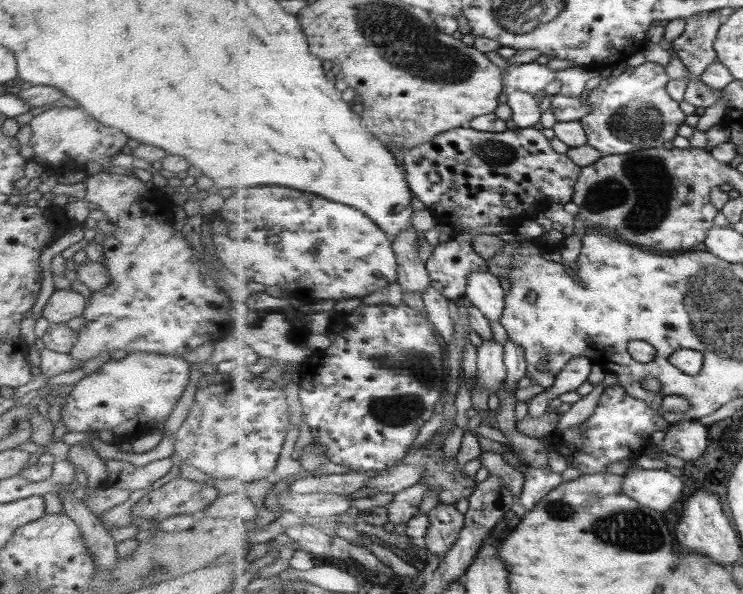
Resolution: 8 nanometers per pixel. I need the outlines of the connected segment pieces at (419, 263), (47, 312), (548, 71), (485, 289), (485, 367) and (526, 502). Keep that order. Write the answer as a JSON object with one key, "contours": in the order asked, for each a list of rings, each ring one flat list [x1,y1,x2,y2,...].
{"contours":[[[410,227,401,232,396,238,396,257,399,258,399,281,405,292,421,292,432,286,433,280,427,267,427,262,420,258,418,244,420,238,417,230]],[[55,289,43,308,43,317,50,323,65,323,83,314,87,299,73,289]],[[512,60,508,62,507,69,503,71,503,79,508,91,529,92,540,96,540,93,558,78,558,72,540,62,528,64,520,64]],[[476,271,469,278,467,298,490,320,501,320,507,307,502,279,490,271]],[[495,339,484,340,479,348,479,374,480,384,492,393,507,380,509,370,505,361,505,344]],[[529,467,525,474,520,502,524,508,531,511,543,498,563,483,564,476,554,472,552,468]]]}

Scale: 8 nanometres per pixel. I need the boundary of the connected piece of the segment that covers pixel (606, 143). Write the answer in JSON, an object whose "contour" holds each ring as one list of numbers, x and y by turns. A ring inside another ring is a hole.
{"contour":[[650,61,628,67,619,77,606,78,589,95,592,113,580,120,586,127,589,143,605,155,620,155,633,147,662,147,674,140,686,122,686,112,680,108,680,102,670,96,670,80,666,67]]}

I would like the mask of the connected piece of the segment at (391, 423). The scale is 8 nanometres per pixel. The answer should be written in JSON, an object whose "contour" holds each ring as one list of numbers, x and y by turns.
{"contour":[[403,302,400,306,392,306,389,304,367,305,362,303,359,307,346,316,340,313,332,324,327,336,332,340,332,344,323,351,318,351,312,355,304,364,299,366,302,382,300,384,300,400,304,407,304,413,307,416,307,424,315,435,316,441,322,445,326,457,332,463,350,467,354,472,381,472,386,469,391,469,402,464,409,456,413,448,416,438,420,436,420,428,430,422,436,414,436,406,440,400,445,400,449,389,450,372,446,372,446,348,445,344,440,342,436,324,430,320,430,314,424,308,423,311,412,306,408,306]]}

